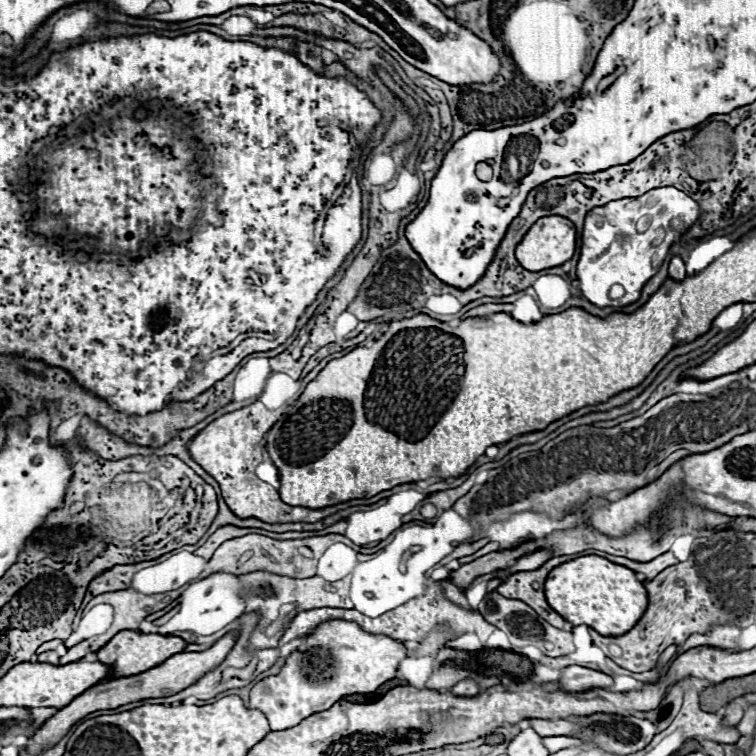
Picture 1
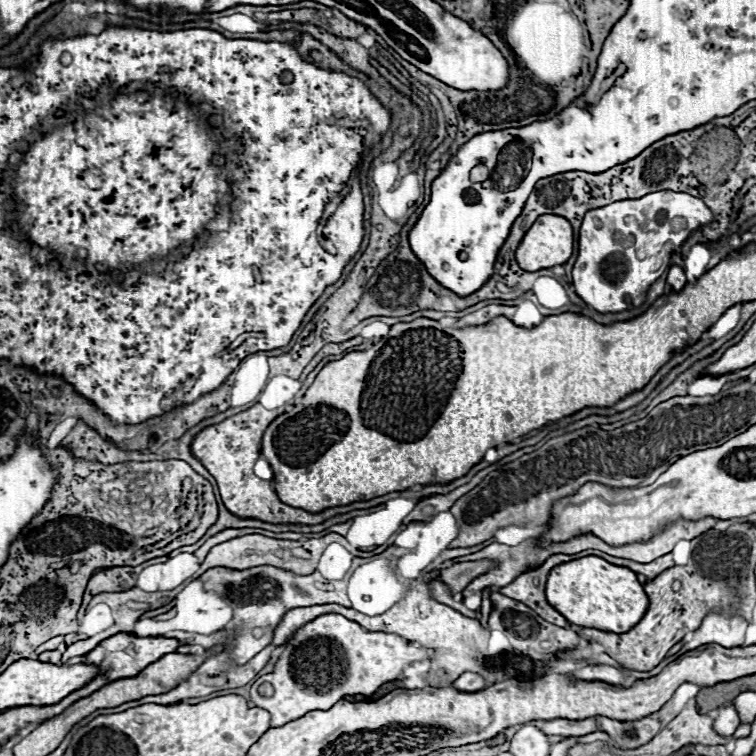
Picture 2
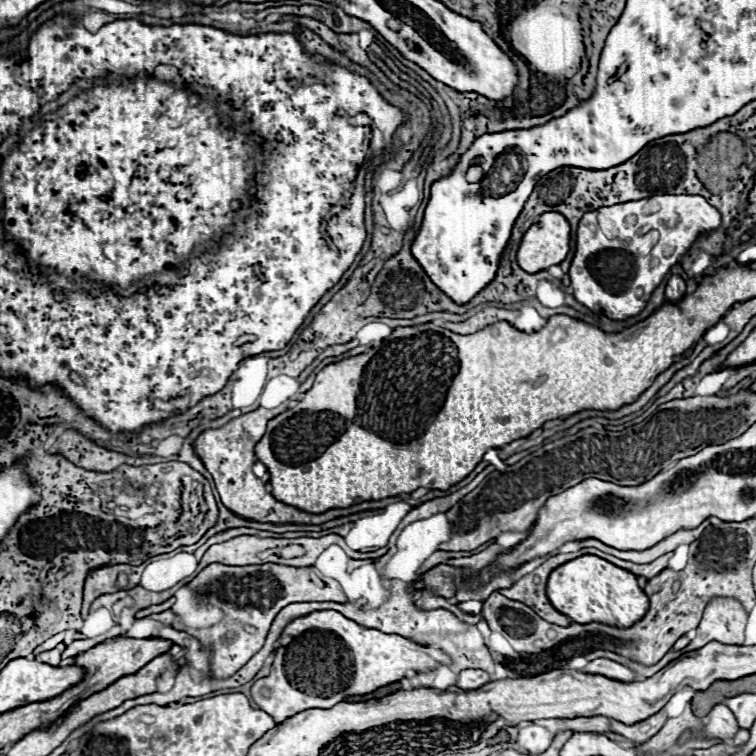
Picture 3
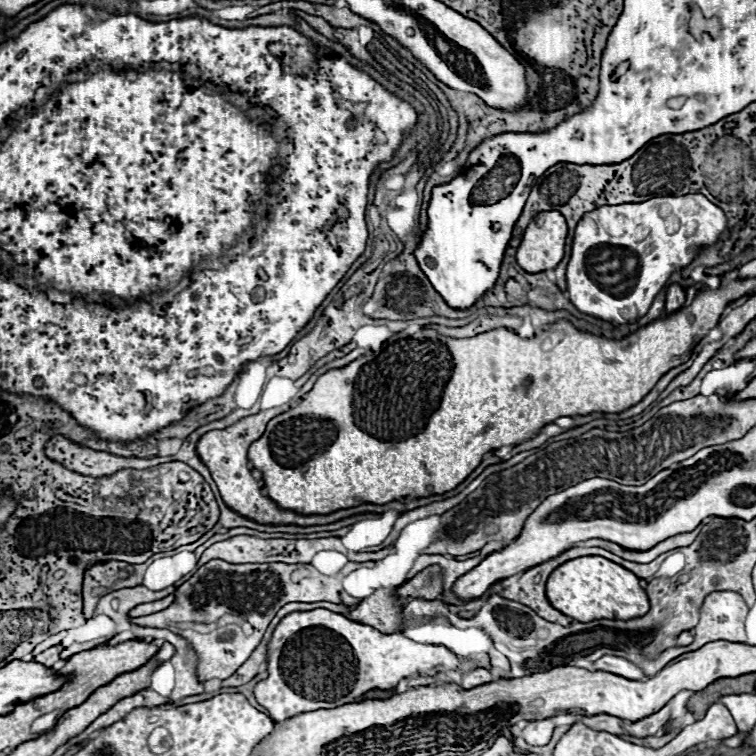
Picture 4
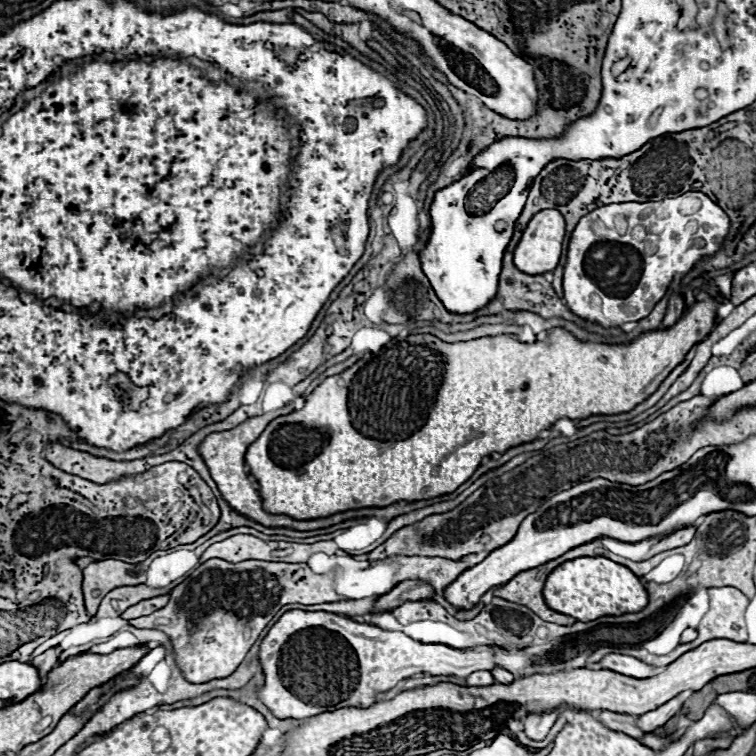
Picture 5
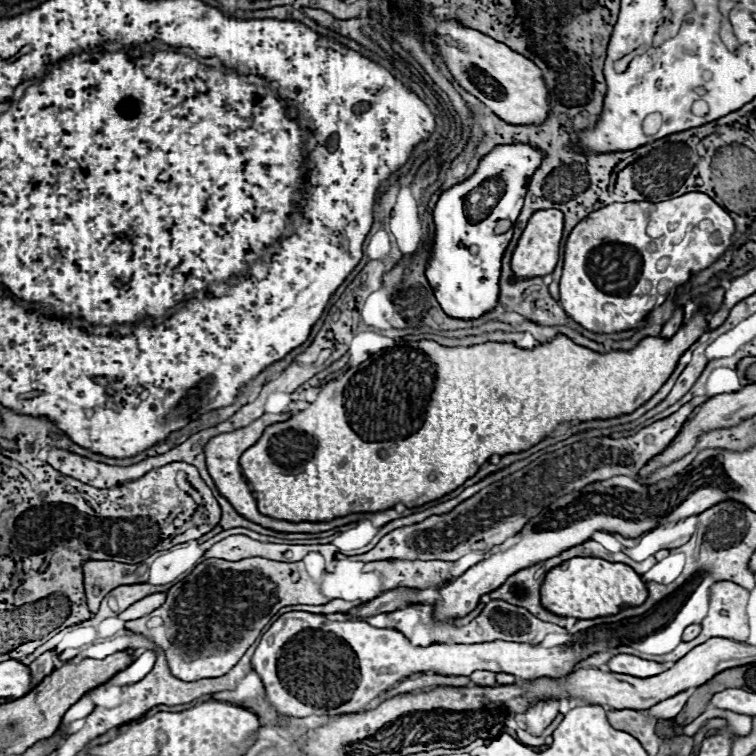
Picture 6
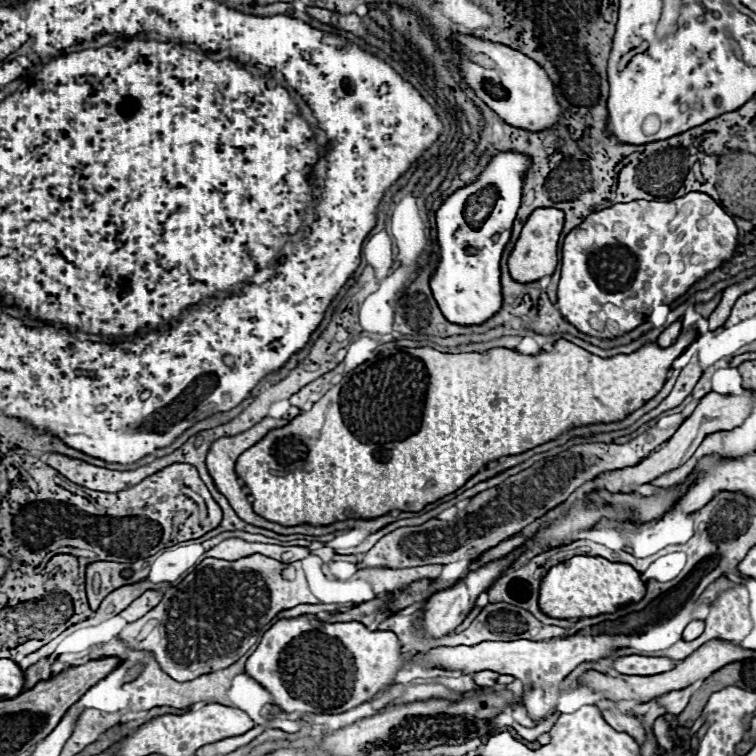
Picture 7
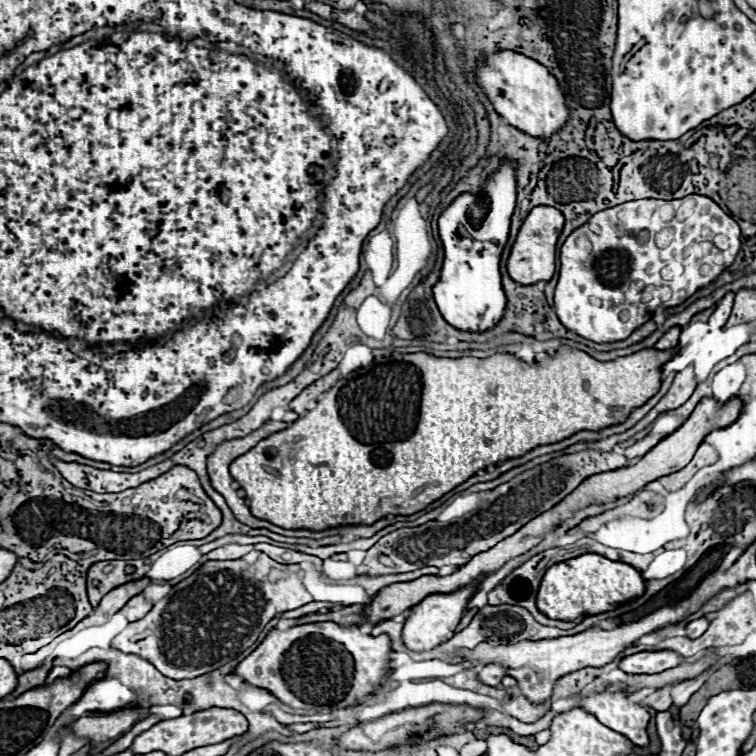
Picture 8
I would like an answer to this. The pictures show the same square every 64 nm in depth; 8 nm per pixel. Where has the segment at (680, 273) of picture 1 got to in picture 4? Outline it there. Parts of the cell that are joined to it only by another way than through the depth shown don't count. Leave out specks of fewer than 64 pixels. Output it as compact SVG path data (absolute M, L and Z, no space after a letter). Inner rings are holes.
M670 284L668 290L666 290L666 312L668 312L668 314L676 312L678 308L682 308L684 300L686 300L684 288L682 288L680 284Z

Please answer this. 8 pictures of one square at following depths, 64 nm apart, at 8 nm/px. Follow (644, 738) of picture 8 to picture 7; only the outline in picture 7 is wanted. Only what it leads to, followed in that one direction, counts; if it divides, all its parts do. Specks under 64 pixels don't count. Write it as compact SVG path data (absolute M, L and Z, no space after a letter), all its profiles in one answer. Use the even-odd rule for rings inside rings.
M602 708L602 716L604 720L618 732L628 732L632 738L636 738L638 744L644 742L644 730L642 730L642 724L632 718L632 716L626 716L622 710L618 708Z

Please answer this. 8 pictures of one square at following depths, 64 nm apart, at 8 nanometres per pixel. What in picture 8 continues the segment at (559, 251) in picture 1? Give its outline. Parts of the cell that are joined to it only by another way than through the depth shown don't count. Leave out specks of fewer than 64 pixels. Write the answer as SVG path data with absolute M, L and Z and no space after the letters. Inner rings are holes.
M536 206L526 216L518 238L512 246L512 254L508 258L508 274L518 284L536 284L540 280L550 280L556 270L556 242L564 226L564 216L560 210L552 206Z

